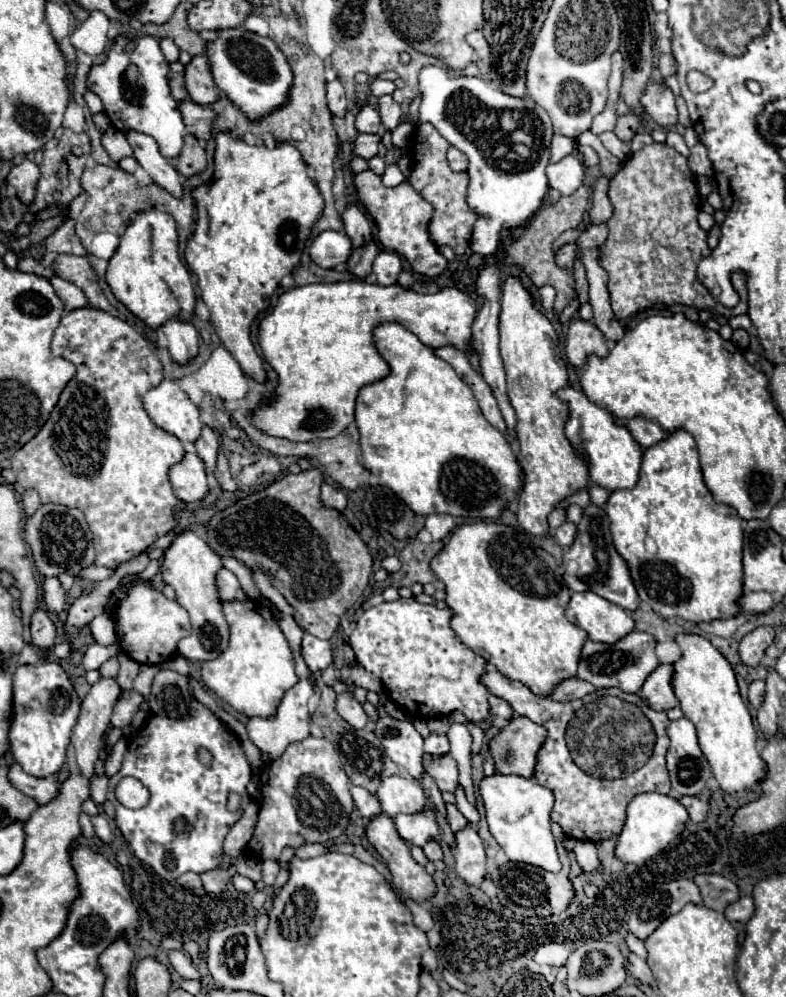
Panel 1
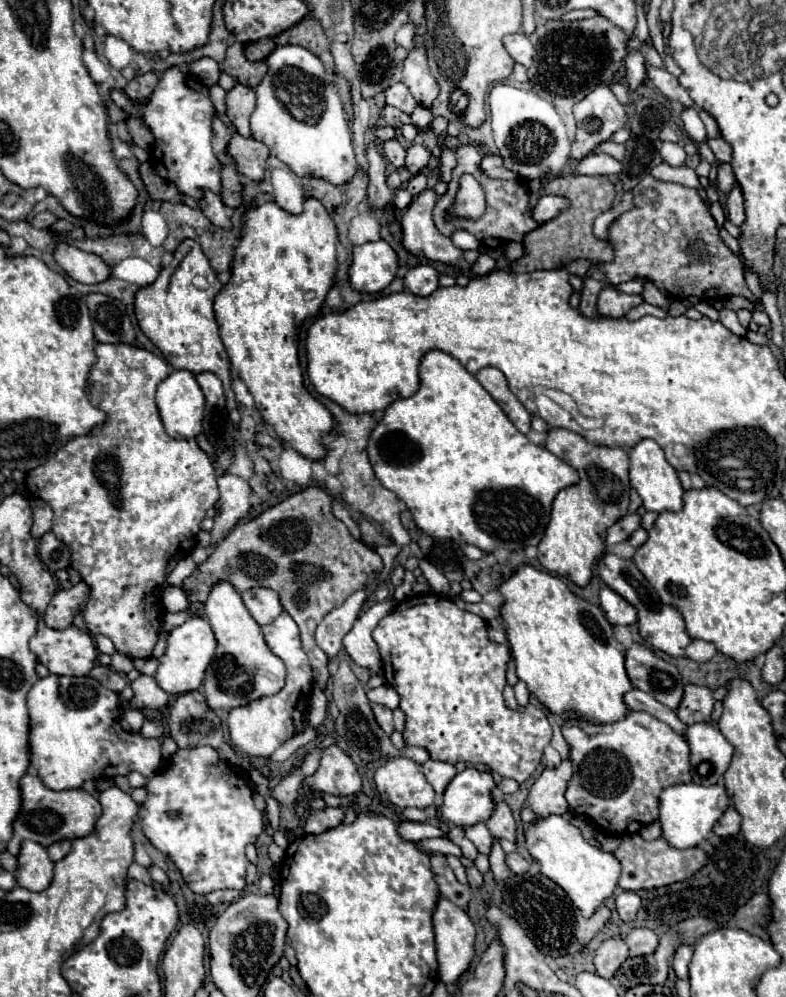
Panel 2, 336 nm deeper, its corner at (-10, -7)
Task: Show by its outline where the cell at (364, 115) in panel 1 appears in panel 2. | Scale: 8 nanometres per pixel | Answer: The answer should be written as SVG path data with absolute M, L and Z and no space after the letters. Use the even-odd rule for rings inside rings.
M397 140L383 142L383 152L385 152L387 160L389 160L395 168L403 168L403 166L405 166L405 148L403 148Z

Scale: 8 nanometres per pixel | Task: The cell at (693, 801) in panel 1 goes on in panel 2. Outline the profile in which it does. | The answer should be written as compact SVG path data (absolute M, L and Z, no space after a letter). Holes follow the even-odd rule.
M729 806L729 810L723 814L723 818L713 826L713 832L721 838L729 838L735 836L741 828L741 816L737 814L737 810L733 806Z

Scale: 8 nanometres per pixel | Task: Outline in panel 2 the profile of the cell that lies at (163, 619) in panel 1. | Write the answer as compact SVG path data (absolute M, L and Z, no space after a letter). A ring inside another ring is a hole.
M201 616L189 618L185 624L181 624L179 628L169 632L167 638L167 650L165 654L157 660L159 668L155 674L155 680L159 682L159 686L167 692L167 694L185 694L191 690L197 690L205 678L205 670L215 654L217 648L217 640L215 634L209 626L209 622Z

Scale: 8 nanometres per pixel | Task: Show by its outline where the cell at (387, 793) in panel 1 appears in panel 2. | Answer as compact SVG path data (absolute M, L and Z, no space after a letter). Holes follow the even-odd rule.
M397 756L387 760L377 768L375 784L379 794L385 794L399 808L427 808L433 804L435 792L425 780L421 766L411 758Z

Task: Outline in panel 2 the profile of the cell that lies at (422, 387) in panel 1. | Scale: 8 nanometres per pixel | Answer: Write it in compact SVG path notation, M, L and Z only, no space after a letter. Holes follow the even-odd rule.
M441 350L427 352L421 360L419 376L421 388L411 398L401 398L387 406L381 422L371 432L367 450L381 484L407 504L417 526L433 538L471 544L487 554L499 548L521 552L527 546L537 546L549 524L555 496L579 482L577 470L547 448L529 442L493 396L453 356Z

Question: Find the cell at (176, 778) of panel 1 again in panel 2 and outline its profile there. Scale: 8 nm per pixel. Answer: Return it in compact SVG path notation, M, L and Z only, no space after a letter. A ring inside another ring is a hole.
M199 746L193 750L179 750L171 758L171 766L165 772L157 772L153 778L149 778L145 788L147 800L143 802L143 832L157 850L171 856L189 888L195 894L209 894L223 888L243 892L247 870L245 846L255 842L263 832L263 812L259 812L253 804L253 790L249 780L239 770L233 770L233 766L219 760L213 748Z

